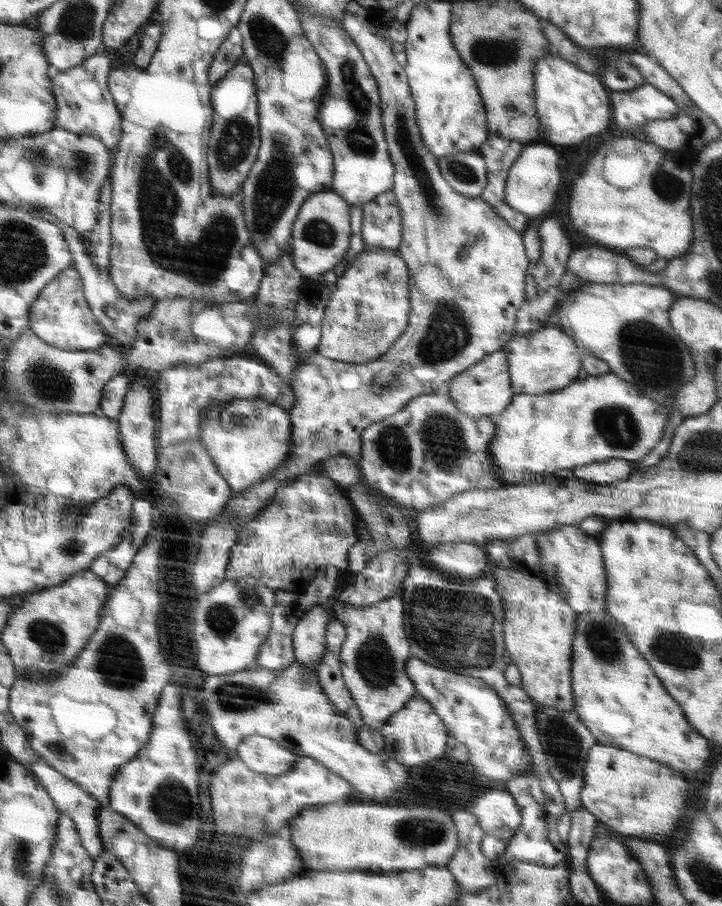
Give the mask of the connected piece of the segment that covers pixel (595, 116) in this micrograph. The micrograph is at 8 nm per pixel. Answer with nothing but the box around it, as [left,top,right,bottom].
[533,53,612,146]

